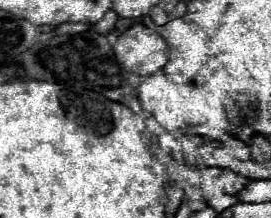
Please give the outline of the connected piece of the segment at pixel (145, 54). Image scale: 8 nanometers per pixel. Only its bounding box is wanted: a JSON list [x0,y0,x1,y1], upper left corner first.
[113,23,171,77]

